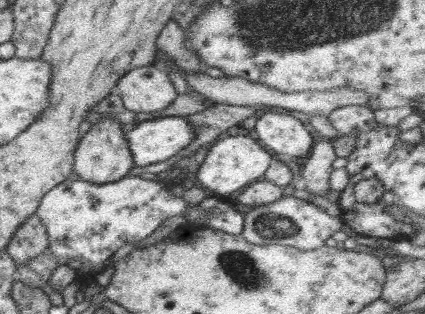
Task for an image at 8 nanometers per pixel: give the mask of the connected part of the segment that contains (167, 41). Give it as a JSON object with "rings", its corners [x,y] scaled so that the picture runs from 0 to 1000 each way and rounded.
{"rings":[[[402,57],[374,105],[367,146],[372,159],[388,166],[431,226],[468,232],[473,229],[468,210],[471,191],[445,150],[435,150],[435,121],[435,96],[421,86],[412,61]]]}

